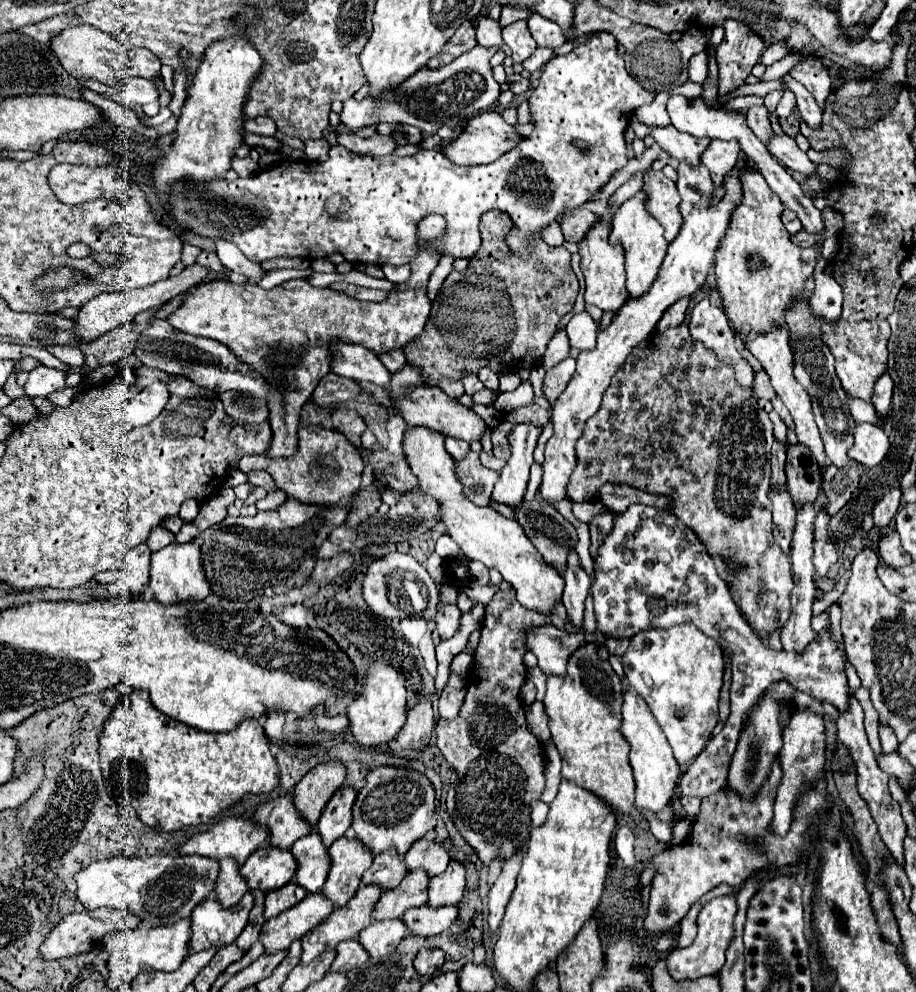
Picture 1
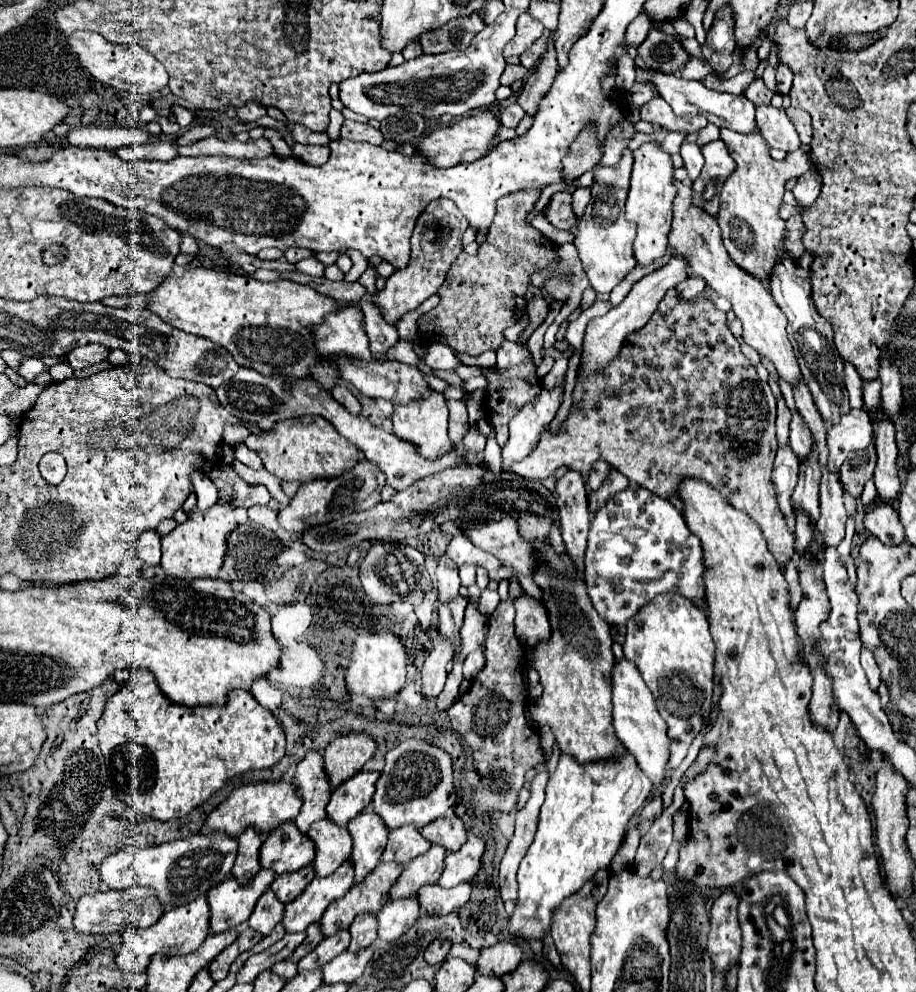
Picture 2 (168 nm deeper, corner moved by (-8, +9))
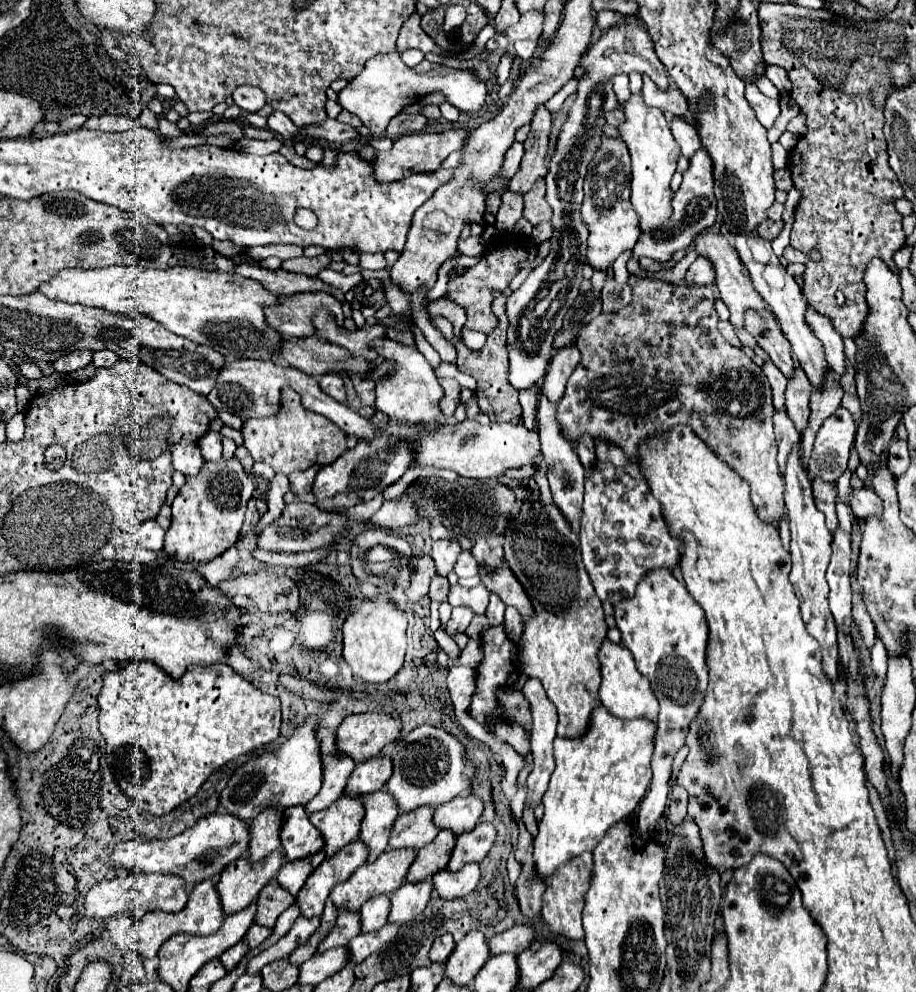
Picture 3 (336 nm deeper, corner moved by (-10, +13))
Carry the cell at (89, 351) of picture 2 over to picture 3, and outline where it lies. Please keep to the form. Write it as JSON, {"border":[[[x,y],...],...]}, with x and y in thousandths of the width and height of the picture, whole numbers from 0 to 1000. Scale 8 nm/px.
{"border":[[[97,352],[80,354],[80,356],[75,356],[75,358],[64,360],[62,364],[58,364],[56,370],[58,370],[58,374],[62,374],[62,376],[75,378],[75,376],[88,372],[88,370],[95,370],[95,368],[99,366],[99,360],[102,360],[102,354],[97,354]]]}

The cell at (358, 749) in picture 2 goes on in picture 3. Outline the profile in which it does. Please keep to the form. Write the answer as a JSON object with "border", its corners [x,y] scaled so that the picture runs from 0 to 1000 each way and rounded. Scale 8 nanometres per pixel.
{"border":[[[392,719],[392,721],[381,721],[379,725],[374,725],[370,737],[368,737],[368,753],[370,757],[383,761],[388,765],[388,769],[396,769],[405,763],[412,763],[414,757],[427,749],[433,747],[438,739],[438,727],[420,721],[420,719]]]}

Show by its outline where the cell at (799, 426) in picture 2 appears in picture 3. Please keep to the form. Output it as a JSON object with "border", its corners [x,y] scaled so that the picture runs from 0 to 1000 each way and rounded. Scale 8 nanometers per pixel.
{"border":[[[868,368],[868,378],[861,382],[859,394],[857,394],[857,402],[859,402],[857,410],[859,410],[859,418],[868,426],[870,434],[877,434],[881,430],[885,394],[888,394],[885,384],[881,382],[881,378],[877,378],[877,372],[872,368]]]}

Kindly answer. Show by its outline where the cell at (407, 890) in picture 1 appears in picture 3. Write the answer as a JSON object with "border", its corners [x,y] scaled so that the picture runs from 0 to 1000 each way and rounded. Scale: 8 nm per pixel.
{"border":[[[481,836],[479,842],[462,856],[455,858],[455,866],[447,874],[444,888],[455,890],[462,886],[473,884],[477,878],[486,876],[492,864],[492,858],[497,854],[497,842],[488,836]]]}

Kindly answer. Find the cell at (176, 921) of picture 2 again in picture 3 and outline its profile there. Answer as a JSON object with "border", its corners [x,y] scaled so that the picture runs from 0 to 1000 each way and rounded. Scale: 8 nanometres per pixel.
{"border":[[[230,886],[217,890],[217,894],[211,896],[209,904],[206,904],[206,910],[200,918],[195,920],[180,920],[180,918],[163,918],[158,920],[156,926],[152,926],[145,936],[147,936],[147,943],[145,943],[145,951],[141,953],[143,957],[147,957],[152,963],[156,965],[171,965],[171,959],[174,955],[187,945],[187,943],[193,943],[193,941],[206,941],[206,943],[230,943],[235,939],[239,939],[239,934],[243,932],[243,916],[241,916],[241,906],[239,906],[239,900],[235,896],[235,890]]]}

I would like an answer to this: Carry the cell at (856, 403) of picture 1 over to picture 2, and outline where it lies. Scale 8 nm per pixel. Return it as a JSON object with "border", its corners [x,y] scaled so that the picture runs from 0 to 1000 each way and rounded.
{"border":[[[922,366],[922,388],[929,400],[929,410],[931,412],[942,412],[942,382],[938,380],[938,376],[933,374],[933,370],[929,366]]]}

